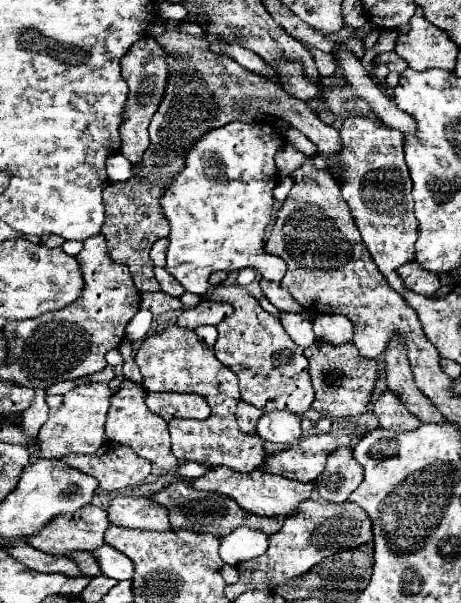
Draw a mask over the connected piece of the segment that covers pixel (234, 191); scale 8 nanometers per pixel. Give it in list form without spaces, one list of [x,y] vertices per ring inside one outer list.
[[[232,122],[232,124],[226,124],[224,128],[216,128],[212,132],[208,132],[186,156],[186,168],[182,170],[182,174],[178,174],[172,184],[168,186],[168,190],[164,192],[160,204],[162,204],[162,210],[166,214],[166,218],[170,220],[170,226],[172,226],[172,232],[168,236],[170,240],[170,246],[168,246],[168,264],[166,264],[166,270],[188,290],[188,292],[194,292],[194,294],[204,294],[208,290],[208,276],[216,270],[224,270],[224,272],[236,272],[236,270],[242,270],[242,268],[254,268],[258,270],[266,280],[272,280],[272,282],[280,282],[284,278],[284,274],[287,271],[287,265],[284,260],[280,260],[278,256],[268,254],[264,250],[264,232],[266,232],[266,226],[270,224],[272,220],[272,206],[274,206],[274,194],[272,190],[276,188],[276,164],[274,164],[274,156],[278,152],[278,148],[284,144],[284,138],[280,134],[276,134],[276,130],[272,130],[270,124],[266,122],[252,122],[252,124],[242,124],[242,122]]]

